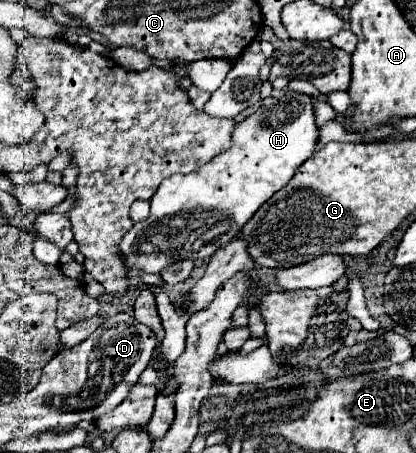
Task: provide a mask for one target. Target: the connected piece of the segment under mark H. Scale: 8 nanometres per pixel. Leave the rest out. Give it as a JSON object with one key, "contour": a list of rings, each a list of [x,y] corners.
{"contour":[[[284,91],[284,95],[270,95],[260,103],[262,107],[258,111],[254,111],[234,127],[230,149],[216,155],[210,163],[202,165],[190,175],[172,175],[160,183],[154,199],[150,201],[150,217],[136,223],[122,239],[120,251],[128,267],[136,271],[158,273],[174,261],[210,257],[214,251],[238,237],[244,223],[260,209],[260,205],[266,203],[276,191],[286,187],[298,167],[308,157],[312,157],[318,147],[318,125],[314,117],[312,97],[296,91]]]}

